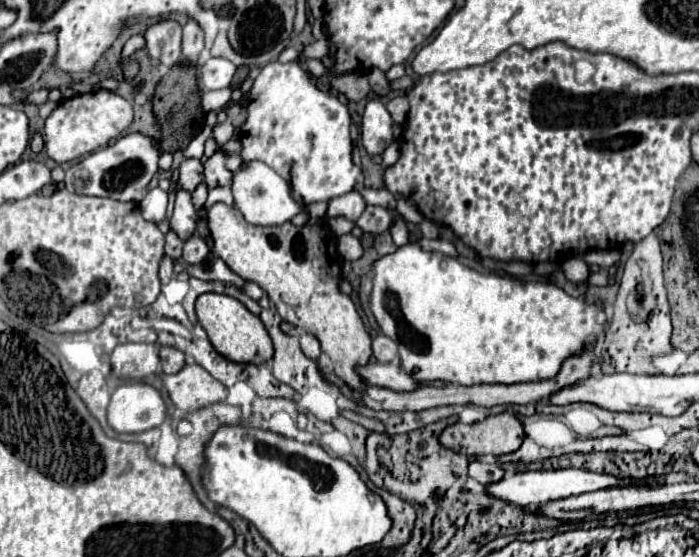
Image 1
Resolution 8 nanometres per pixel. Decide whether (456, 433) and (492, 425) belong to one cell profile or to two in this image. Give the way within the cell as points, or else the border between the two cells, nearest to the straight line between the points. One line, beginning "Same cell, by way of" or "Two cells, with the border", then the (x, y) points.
Same cell, by way of (456, 431)

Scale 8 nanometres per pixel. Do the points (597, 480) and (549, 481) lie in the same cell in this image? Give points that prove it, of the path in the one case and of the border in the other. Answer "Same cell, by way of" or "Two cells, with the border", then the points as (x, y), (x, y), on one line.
Same cell, by way of (573, 479)

